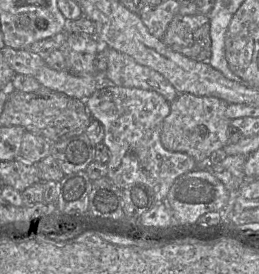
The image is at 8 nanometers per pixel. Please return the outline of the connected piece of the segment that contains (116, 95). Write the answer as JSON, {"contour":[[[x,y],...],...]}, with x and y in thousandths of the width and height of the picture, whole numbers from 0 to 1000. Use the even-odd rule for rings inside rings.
{"contour":[[[398,299],[382,321],[328,365],[328,380],[355,431],[382,442],[402,467],[398,522],[425,551],[425,577],[413,595],[413,642],[463,690],[483,690],[506,672],[556,672],[587,697],[598,748],[602,737],[633,737],[641,730],[645,708],[683,650],[764,613],[764,595],[745,573],[718,558],[653,551],[622,518],[622,460],[656,405],[656,372],[625,347],[579,328],[467,318]]]}

